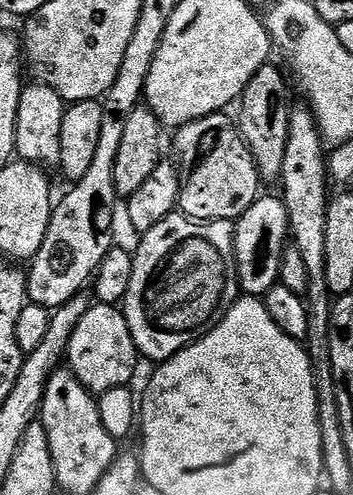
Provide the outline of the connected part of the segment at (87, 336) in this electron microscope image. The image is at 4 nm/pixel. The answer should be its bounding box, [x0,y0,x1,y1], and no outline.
[65,303,137,395]

